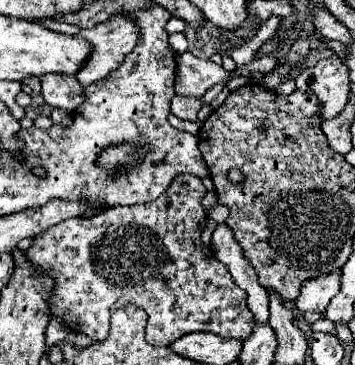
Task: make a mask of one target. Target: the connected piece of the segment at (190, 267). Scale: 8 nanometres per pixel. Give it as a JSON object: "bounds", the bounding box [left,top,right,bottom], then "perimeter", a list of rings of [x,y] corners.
{"bounds":[26,175,254,347],"perimeter":[[[178,175],[156,201],[112,207],[98,215],[68,219],[42,231],[26,251],[26,257],[40,273],[54,279],[54,289],[48,299],[52,317],[60,317],[70,331],[84,333],[92,343],[100,343],[108,337],[112,311],[126,303],[134,303],[148,313],[145,339],[154,347],[170,345],[178,337],[194,331],[216,333],[240,341],[248,339],[254,327],[254,317],[246,307],[246,291],[232,281],[228,267],[200,241],[208,217],[202,207],[204,195],[206,189],[196,175]]]}

